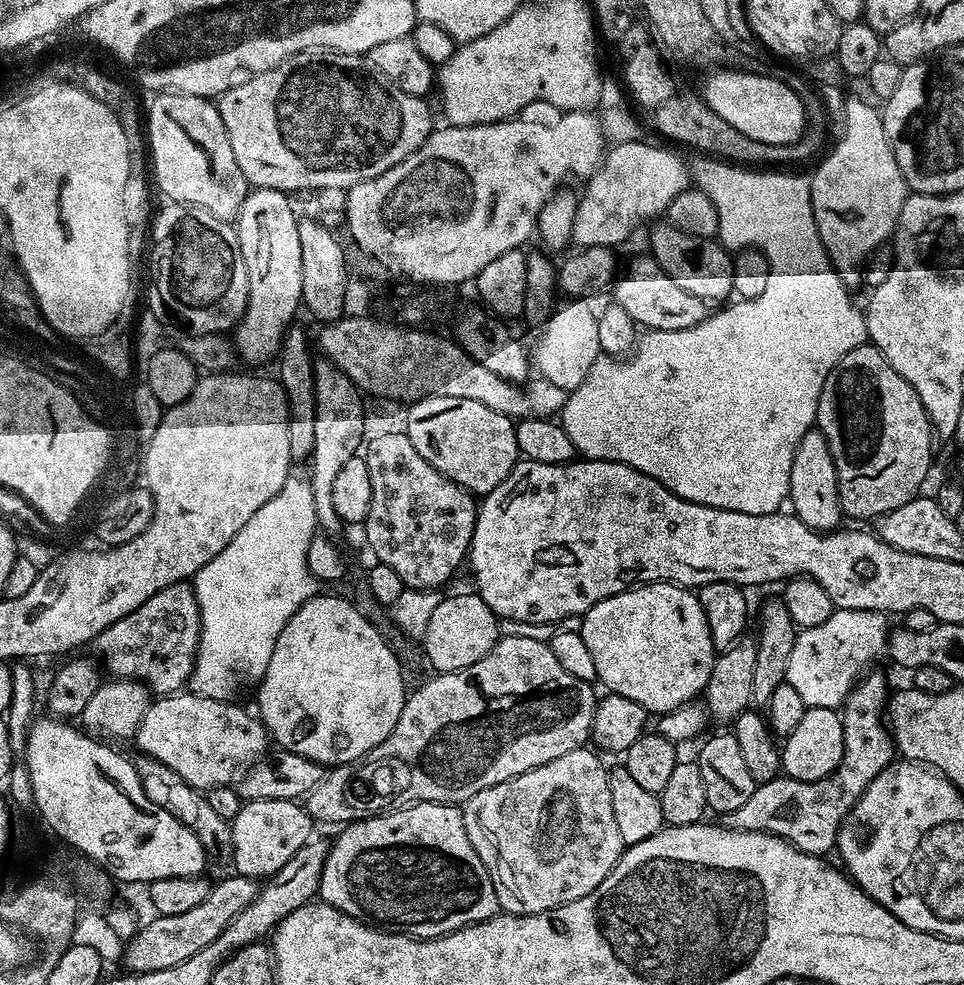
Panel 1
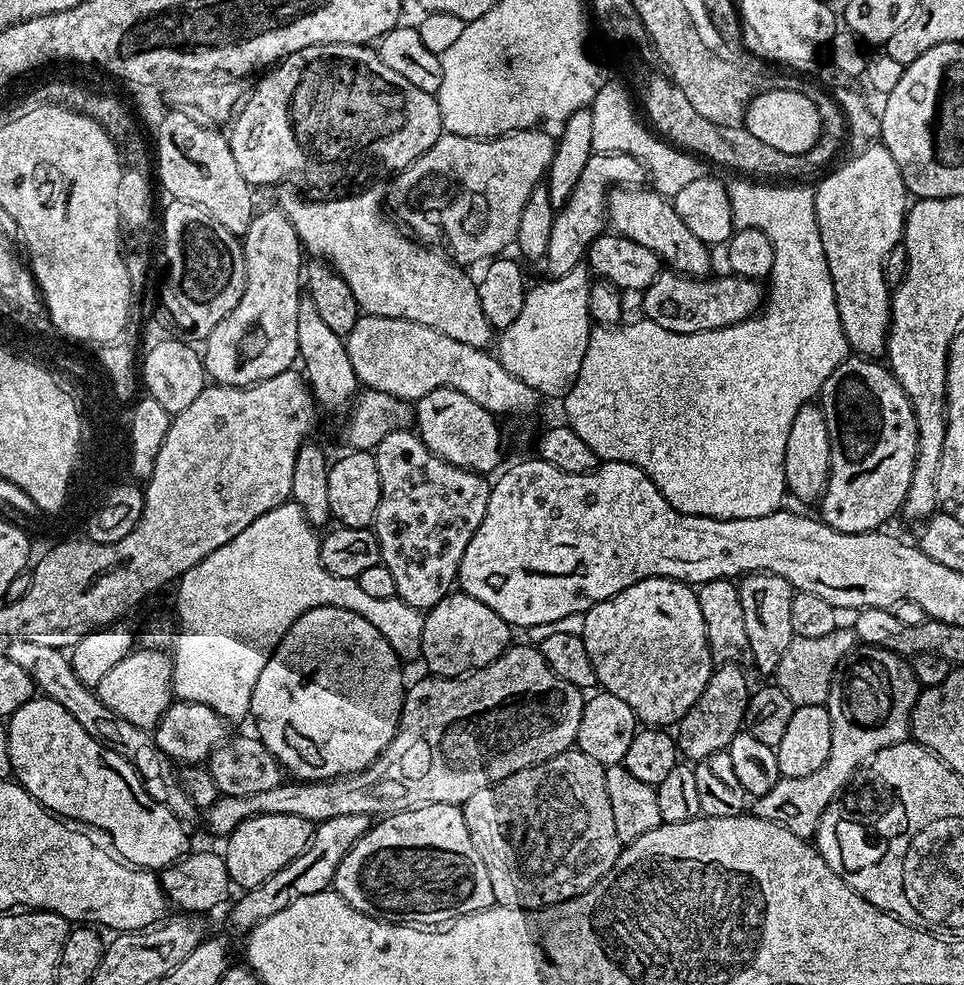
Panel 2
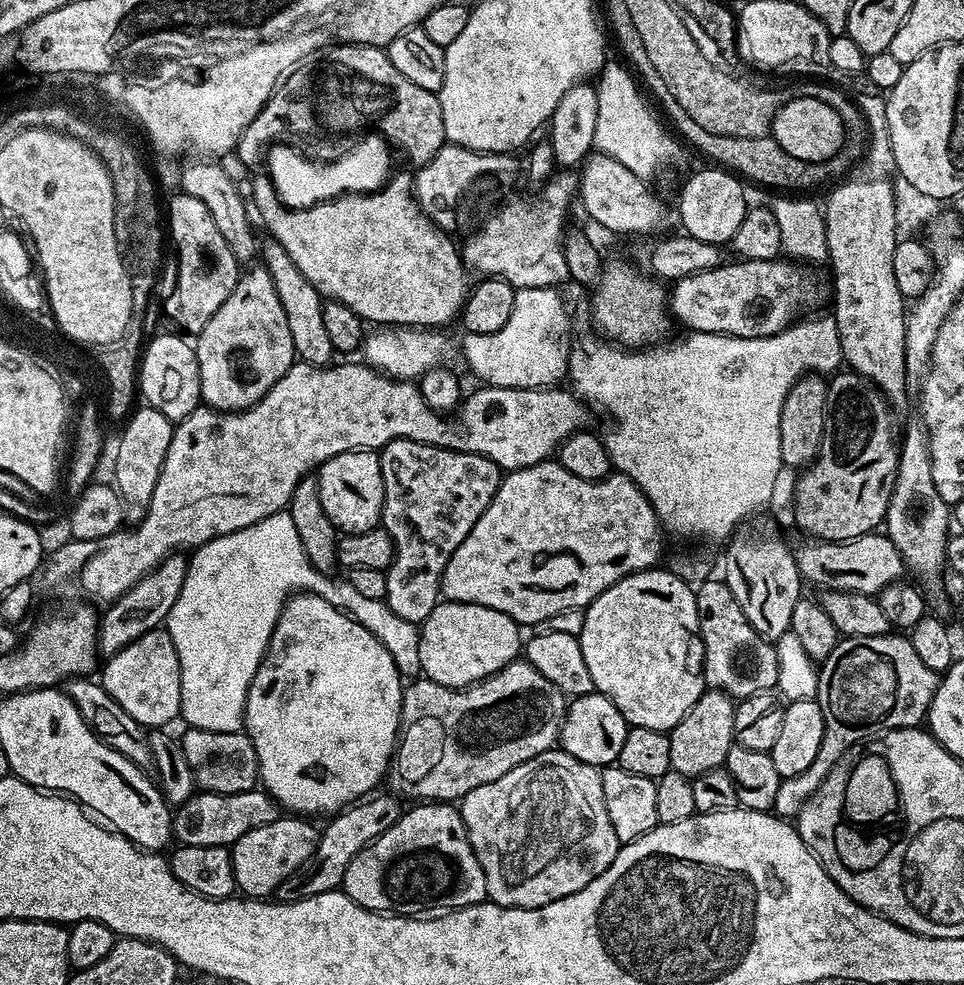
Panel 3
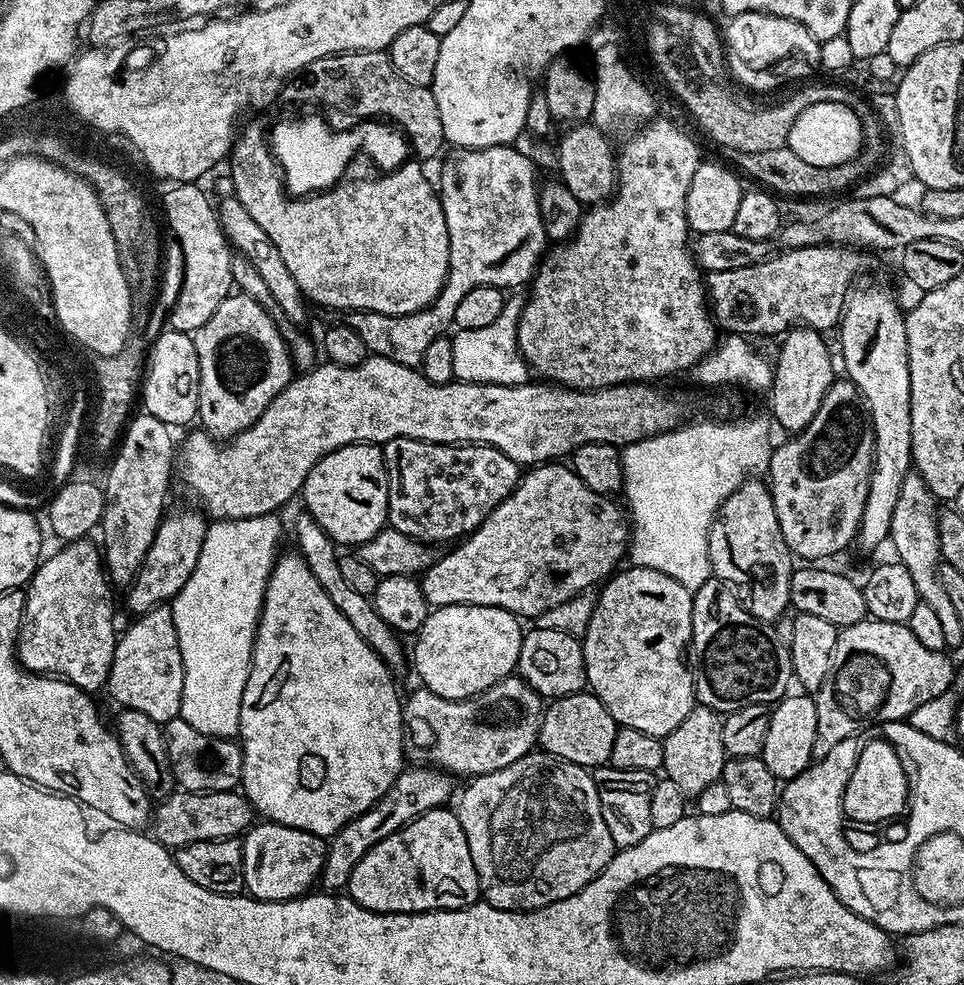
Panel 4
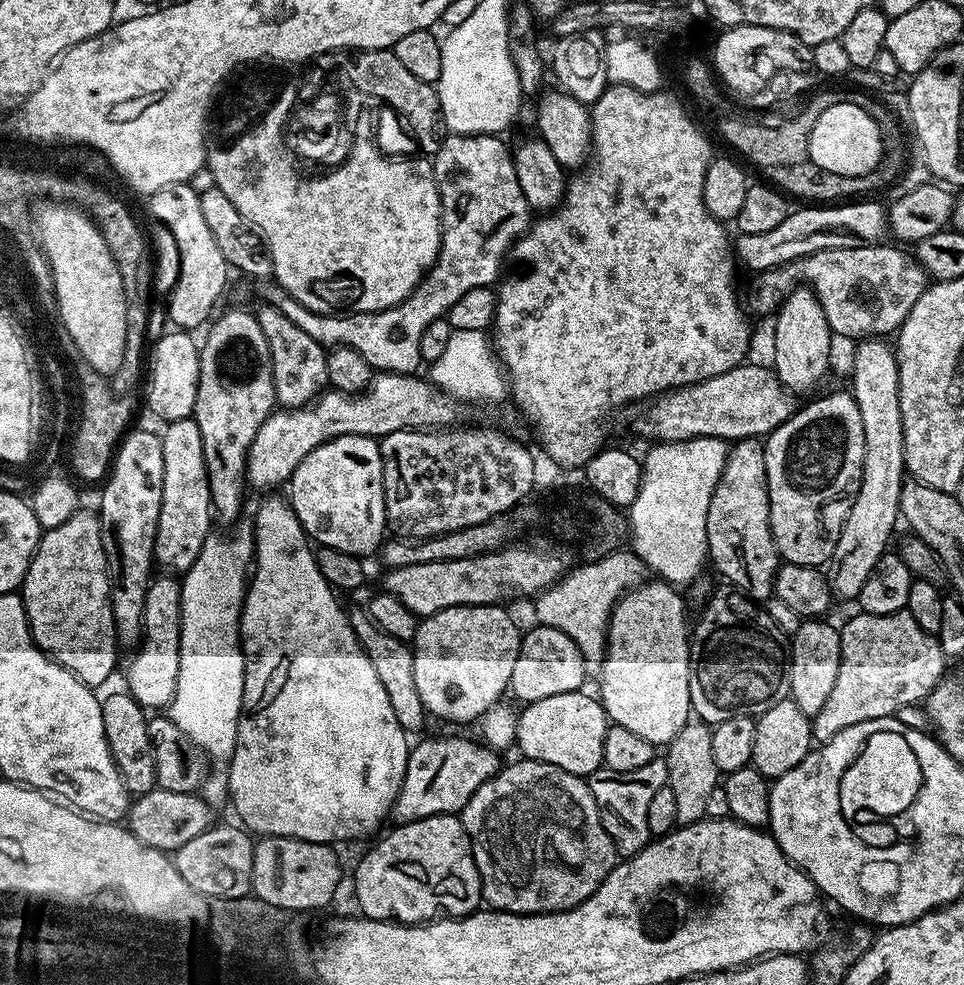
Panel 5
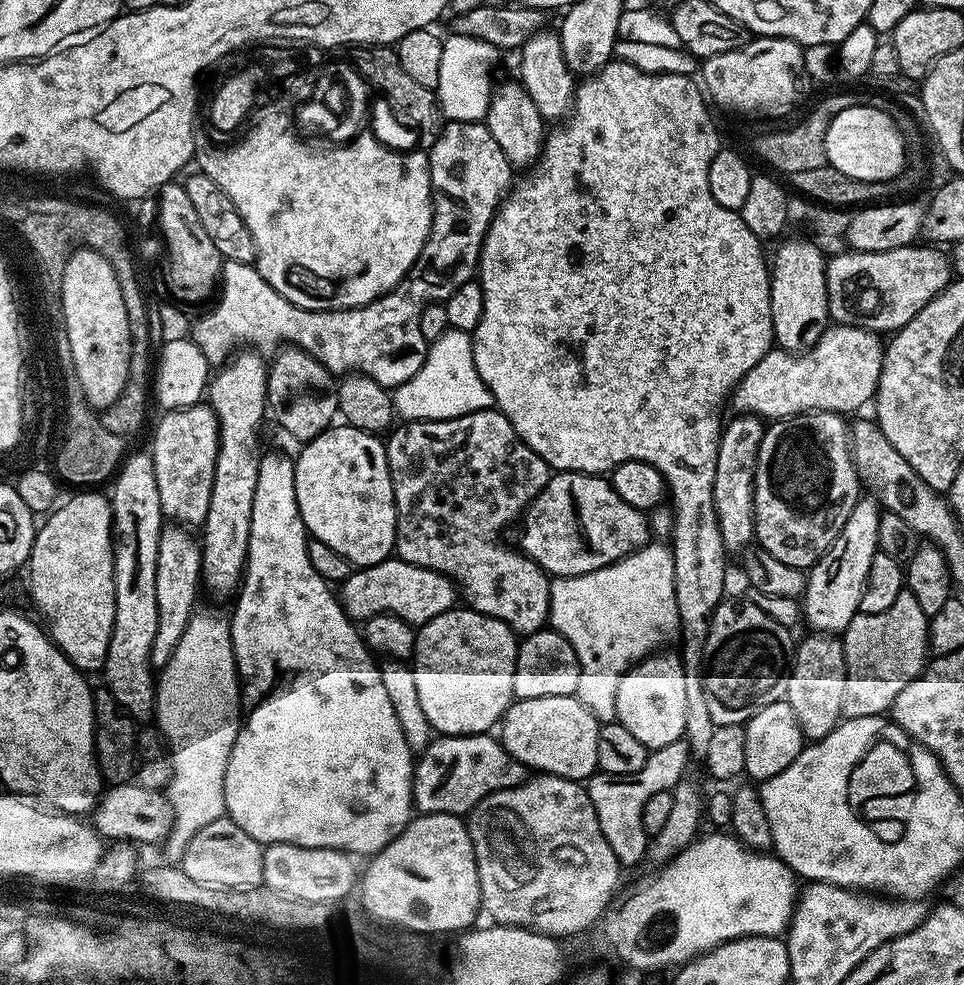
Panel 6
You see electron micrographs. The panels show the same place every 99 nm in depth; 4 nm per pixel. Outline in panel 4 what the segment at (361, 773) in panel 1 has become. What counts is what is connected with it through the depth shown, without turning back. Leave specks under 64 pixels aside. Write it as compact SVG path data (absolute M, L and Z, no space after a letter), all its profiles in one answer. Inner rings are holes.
M519 675L507 676L494 687L481 692L479 696L471 696L468 700L444 700L438 694L429 692L427 688L417 687L412 697L402 704L406 740L425 756L429 765L435 766L453 777L475 778L487 772L502 770L518 758L528 755L537 747L540 739L540 723L544 717L545 701ZM177 790L159 801L154 808L155 839L175 850L203 840L231 840L248 831L254 823L254 809L239 791L185 792Z

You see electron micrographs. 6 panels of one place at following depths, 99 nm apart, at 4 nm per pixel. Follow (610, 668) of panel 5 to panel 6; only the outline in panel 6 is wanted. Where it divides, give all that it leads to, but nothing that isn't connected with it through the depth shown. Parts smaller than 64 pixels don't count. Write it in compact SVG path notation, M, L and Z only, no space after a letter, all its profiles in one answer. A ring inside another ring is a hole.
M653 654L625 672L616 691L616 720L650 750L681 739L686 726L686 674L681 657L660 655Z

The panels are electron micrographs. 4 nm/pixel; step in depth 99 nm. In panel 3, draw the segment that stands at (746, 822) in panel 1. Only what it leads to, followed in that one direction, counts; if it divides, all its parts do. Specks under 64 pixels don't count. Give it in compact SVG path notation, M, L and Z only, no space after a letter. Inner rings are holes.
M904 634L837 639L834 650L819 665L815 699L820 702L824 733L818 758L802 774L783 777L778 786L775 815L794 818L802 806L822 786L830 770L844 759L849 748L857 747L867 736L883 734L889 728L915 728L925 719L936 693L938 674L918 658L911 639Z

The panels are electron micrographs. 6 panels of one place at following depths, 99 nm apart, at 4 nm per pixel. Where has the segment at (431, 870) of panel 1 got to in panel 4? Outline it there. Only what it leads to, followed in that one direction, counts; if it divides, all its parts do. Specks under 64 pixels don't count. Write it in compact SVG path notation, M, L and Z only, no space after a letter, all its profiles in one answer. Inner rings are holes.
M451 807L435 808L399 828L390 838L382 838L354 866L348 879L347 895L372 912L439 912L468 908L481 899L482 889L462 822Z

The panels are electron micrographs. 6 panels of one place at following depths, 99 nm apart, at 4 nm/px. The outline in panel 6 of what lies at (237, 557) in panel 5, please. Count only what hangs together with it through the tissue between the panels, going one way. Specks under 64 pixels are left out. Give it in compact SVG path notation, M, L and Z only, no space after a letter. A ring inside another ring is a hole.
M212 612L193 614L178 646L174 646L174 654L162 665L161 672L164 673L158 676L154 720L172 757L172 780L168 783L166 795L174 814L172 829L167 840L163 841L162 849L169 861L179 862L186 846L190 846L190 838L194 838L202 826L210 826L210 822L225 815L226 762L230 762L230 750L242 719L242 685L236 670L229 621Z

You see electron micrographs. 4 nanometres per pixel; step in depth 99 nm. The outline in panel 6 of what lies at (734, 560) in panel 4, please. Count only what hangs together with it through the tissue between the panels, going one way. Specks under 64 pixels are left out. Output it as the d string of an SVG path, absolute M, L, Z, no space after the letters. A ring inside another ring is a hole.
M751 414L733 415L733 420L723 425L718 442L718 466L714 466L714 510L718 516L718 530L722 530L722 542L729 553L743 553L753 543L756 534L754 522L754 470L758 462L758 446L762 446L762 438L766 427L761 417Z

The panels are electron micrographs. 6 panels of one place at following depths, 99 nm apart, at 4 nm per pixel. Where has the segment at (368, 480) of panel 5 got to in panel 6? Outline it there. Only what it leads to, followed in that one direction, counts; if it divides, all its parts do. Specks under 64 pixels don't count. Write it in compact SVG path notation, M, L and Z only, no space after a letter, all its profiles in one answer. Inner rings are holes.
M341 423L301 448L300 456L295 457L294 490L309 537L326 542L330 550L338 550L342 558L360 568L389 559L396 546L396 503L385 441Z

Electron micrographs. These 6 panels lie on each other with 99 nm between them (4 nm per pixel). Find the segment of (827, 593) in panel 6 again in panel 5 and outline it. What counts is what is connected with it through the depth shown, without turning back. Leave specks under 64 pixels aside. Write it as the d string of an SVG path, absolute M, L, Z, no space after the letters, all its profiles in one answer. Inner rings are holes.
M864 338L859 341L856 353L852 356L852 385L850 391L858 402L858 410L862 414L862 434L866 434L866 454L862 482L856 495L854 506L846 518L846 526L842 526L842 534L838 538L838 546L834 546L832 559L826 565L828 584L833 593L844 600L859 597L862 582L870 578L870 570L874 570L874 562L889 551L888 539L896 528L896 520L901 519L900 495L904 489L906 469L904 466L904 434L902 432L902 410L898 398L898 366L893 345L884 338Z

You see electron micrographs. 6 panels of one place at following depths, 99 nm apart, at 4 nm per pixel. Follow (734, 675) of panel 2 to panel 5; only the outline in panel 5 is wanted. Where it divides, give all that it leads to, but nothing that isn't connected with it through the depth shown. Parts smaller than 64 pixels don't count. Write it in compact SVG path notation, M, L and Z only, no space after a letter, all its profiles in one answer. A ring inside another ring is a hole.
M699 718L689 719L688 723L678 730L678 734L666 746L666 759L668 761L668 783L670 790L674 790L674 811L678 814L677 825L701 823L706 817L706 801L710 799L710 793L722 780L719 766L714 762L714 738L712 728Z

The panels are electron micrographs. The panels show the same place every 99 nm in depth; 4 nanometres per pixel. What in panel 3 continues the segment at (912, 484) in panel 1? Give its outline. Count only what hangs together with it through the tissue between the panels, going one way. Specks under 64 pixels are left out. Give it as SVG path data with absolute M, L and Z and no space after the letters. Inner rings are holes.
M840 370L827 385L820 449L815 460L797 475L796 524L808 538L853 540L884 523L900 457L898 436L892 433L888 401L865 376Z

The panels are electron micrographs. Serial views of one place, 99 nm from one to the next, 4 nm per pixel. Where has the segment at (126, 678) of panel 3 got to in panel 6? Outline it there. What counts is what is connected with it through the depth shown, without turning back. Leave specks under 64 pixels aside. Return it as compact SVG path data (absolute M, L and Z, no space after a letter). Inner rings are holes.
M165 526L160 529L158 542L158 574L154 578L154 598L158 602L158 630L152 643L152 663L162 666L174 654L174 646L182 638L196 604L196 584L201 583L201 545L184 526Z

